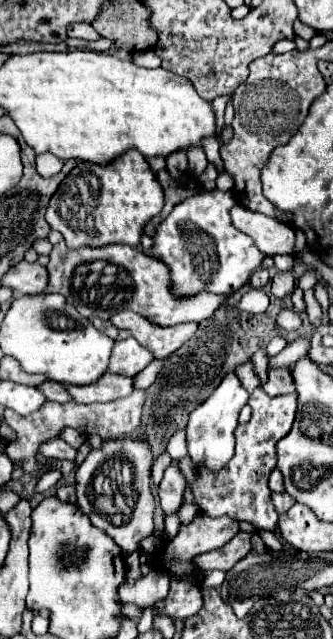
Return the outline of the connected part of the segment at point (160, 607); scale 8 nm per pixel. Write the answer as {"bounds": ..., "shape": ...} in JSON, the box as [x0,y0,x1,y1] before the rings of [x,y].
{"bounds":[152,513,238,619],"shape":[[[198,513],[190,523],[182,523],[178,529],[178,535],[174,539],[166,539],[162,543],[162,547],[158,549],[158,553],[154,555],[154,563],[158,569],[162,569],[164,573],[168,573],[170,577],[170,593],[166,595],[166,599],[156,601],[152,605],[154,615],[166,615],[166,617],[174,617],[174,619],[188,619],[190,615],[196,615],[198,609],[203,605],[201,587],[196,583],[194,567],[194,557],[220,549],[224,547],[234,535],[238,533],[238,521],[230,519],[230,517],[208,517]]]}

